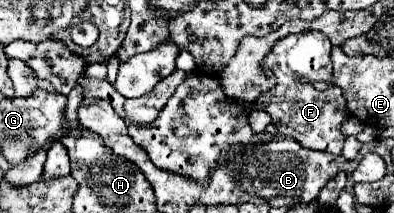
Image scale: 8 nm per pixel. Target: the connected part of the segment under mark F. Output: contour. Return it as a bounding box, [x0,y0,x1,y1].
[254,31,348,155]

